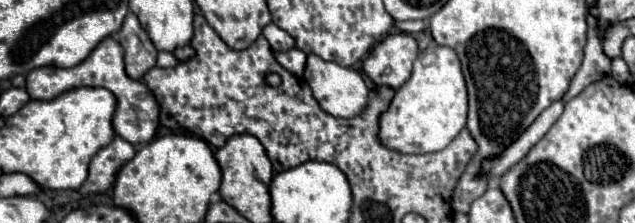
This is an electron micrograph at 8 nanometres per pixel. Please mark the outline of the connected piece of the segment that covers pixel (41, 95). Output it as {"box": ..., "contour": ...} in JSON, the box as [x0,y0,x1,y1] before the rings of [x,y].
{"box":[26,37,160,145],"contour":[[[114,37],[102,39],[102,43],[98,43],[98,47],[76,67],[70,67],[70,69],[38,67],[38,69],[32,69],[26,77],[26,91],[32,99],[54,99],[60,93],[70,91],[74,87],[104,87],[104,89],[110,89],[118,99],[116,115],[114,115],[114,121],[112,121],[114,131],[132,145],[148,143],[148,141],[154,139],[154,135],[158,131],[158,121],[160,121],[158,119],[158,115],[160,115],[158,101],[154,99],[154,93],[146,87],[144,81],[136,81],[136,79],[130,79],[126,75],[124,51]]]}

